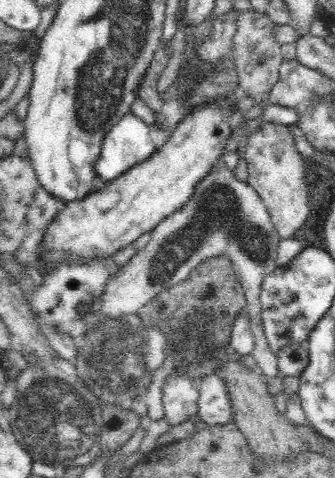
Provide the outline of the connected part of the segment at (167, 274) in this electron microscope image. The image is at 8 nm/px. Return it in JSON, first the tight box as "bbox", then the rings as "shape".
{"bbox":[98,165,281,380],"shape":[[[227,165],[219,166],[200,180],[191,198],[181,208],[157,223],[144,249],[135,253],[108,280],[100,294],[98,308],[105,317],[132,315],[162,290],[184,281],[201,261],[224,254],[231,261],[246,296],[245,309],[251,319],[254,337],[254,349],[249,356],[255,359],[256,368],[265,380],[281,379],[278,358],[267,345],[263,333],[260,303],[265,276],[279,266],[277,248],[281,239],[266,204],[255,189],[249,183],[235,179]]]}

